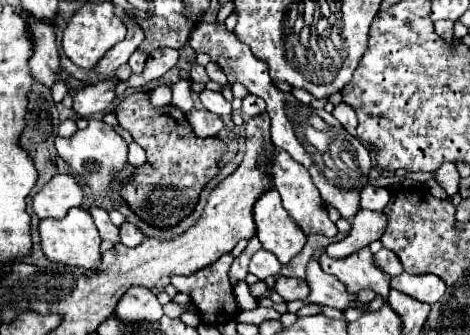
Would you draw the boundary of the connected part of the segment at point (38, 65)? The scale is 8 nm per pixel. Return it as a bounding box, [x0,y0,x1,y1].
[29,18,87,90]

